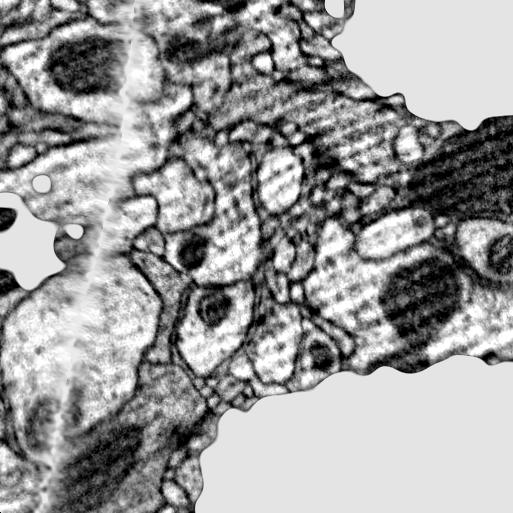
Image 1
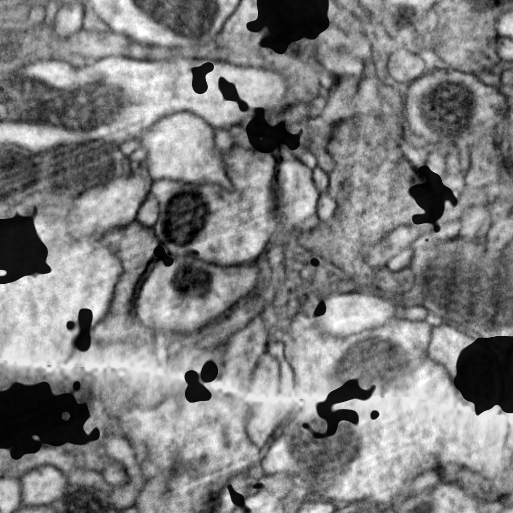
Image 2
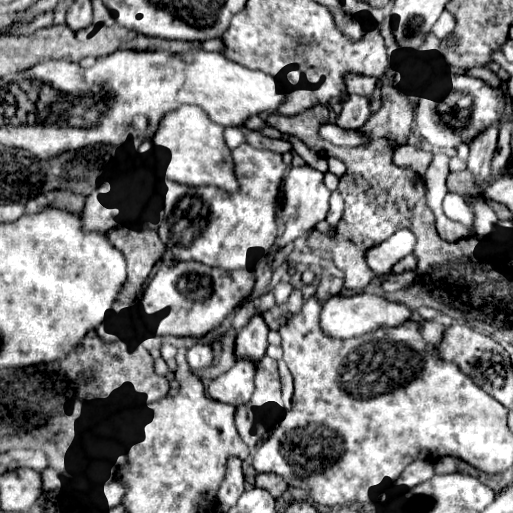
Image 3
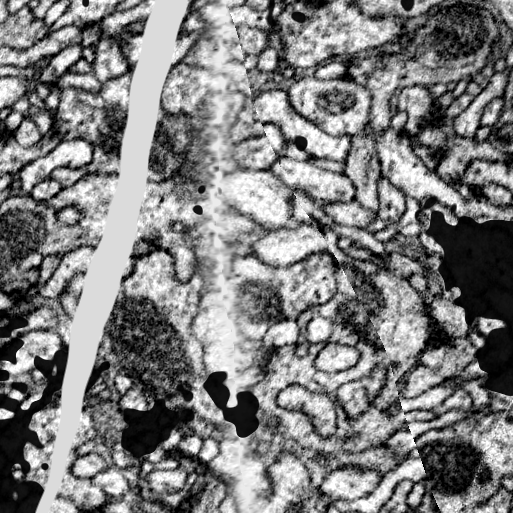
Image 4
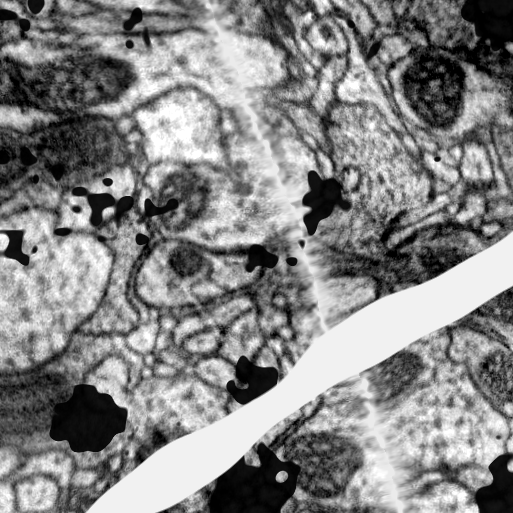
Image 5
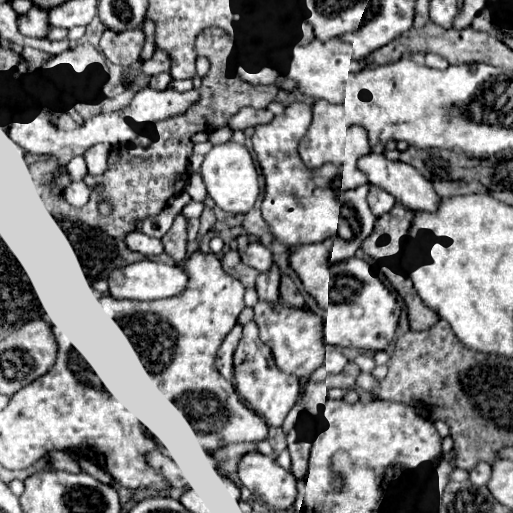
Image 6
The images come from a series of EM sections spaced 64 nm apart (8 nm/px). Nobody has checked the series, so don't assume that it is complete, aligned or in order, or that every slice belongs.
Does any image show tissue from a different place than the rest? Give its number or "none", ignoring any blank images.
4

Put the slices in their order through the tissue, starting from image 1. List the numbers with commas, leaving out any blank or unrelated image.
1, 6, 3, 2, 5

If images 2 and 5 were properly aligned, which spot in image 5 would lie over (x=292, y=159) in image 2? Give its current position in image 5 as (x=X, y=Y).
(x=293, y=139)

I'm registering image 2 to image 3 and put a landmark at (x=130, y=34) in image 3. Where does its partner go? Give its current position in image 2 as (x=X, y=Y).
(x=123, y=41)

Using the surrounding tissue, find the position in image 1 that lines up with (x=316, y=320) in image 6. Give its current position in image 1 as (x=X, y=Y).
(x=254, y=346)

